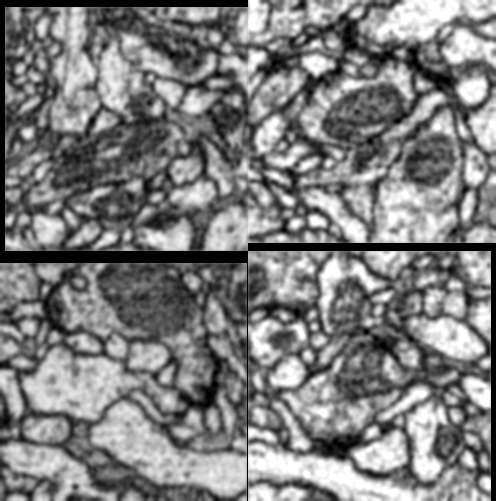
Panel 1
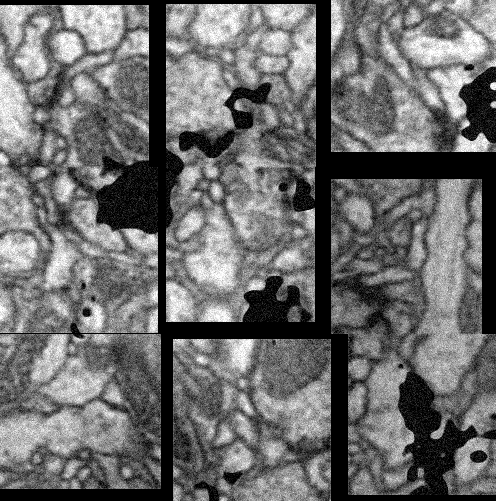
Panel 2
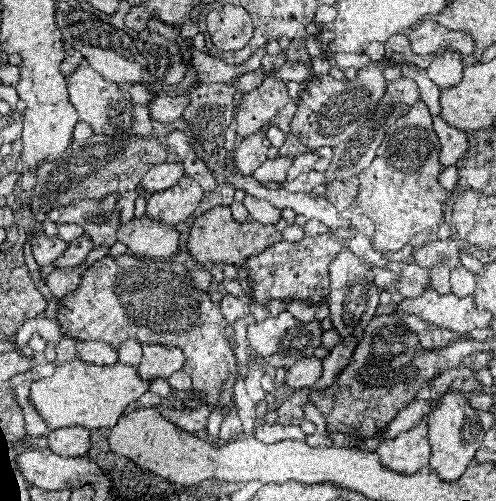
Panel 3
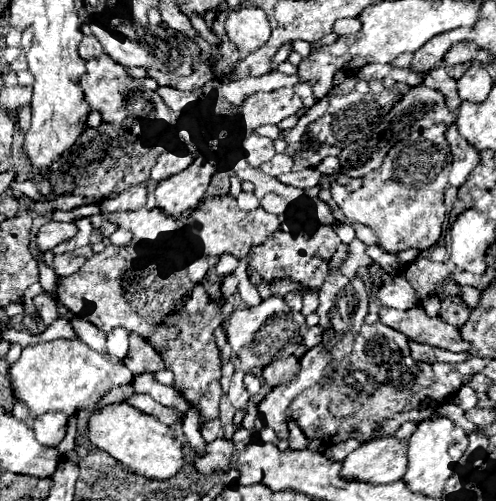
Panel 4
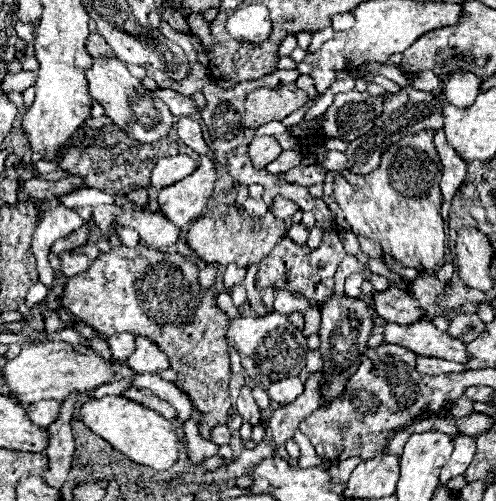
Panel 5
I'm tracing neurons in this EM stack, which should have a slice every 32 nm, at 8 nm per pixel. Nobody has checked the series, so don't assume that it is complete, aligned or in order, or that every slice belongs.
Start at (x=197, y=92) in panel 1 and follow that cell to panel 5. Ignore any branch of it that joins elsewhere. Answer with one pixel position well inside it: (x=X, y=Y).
(x=180, y=106)

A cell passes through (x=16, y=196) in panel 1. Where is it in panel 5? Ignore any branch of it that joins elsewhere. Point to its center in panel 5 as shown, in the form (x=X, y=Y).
(x=8, y=191)

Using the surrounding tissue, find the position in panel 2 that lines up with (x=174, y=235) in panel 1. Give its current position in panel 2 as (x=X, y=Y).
(x=214, y=317)

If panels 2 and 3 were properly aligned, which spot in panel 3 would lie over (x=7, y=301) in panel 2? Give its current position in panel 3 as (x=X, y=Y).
(x=181, y=21)

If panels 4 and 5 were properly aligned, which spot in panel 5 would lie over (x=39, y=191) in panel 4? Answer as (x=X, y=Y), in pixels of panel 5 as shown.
(x=40, y=168)

